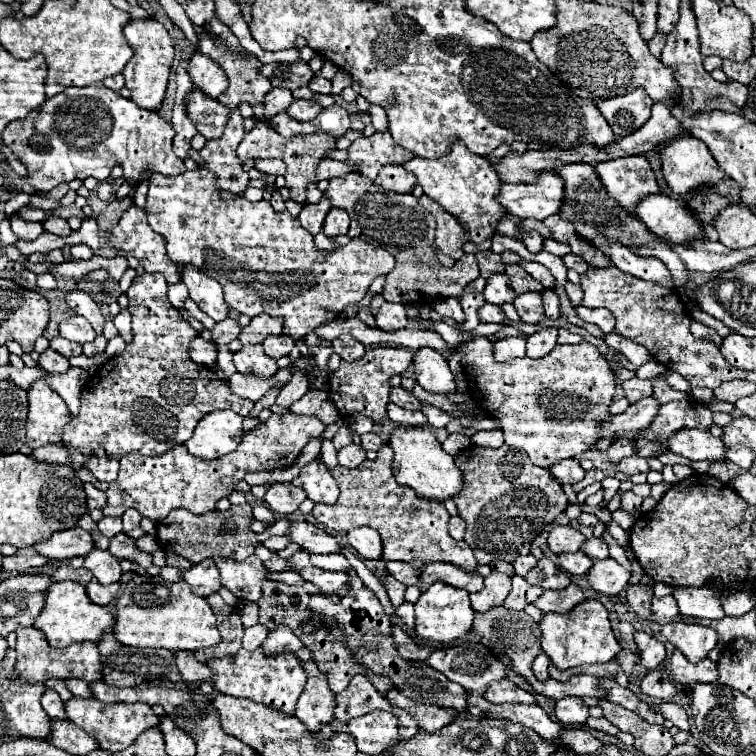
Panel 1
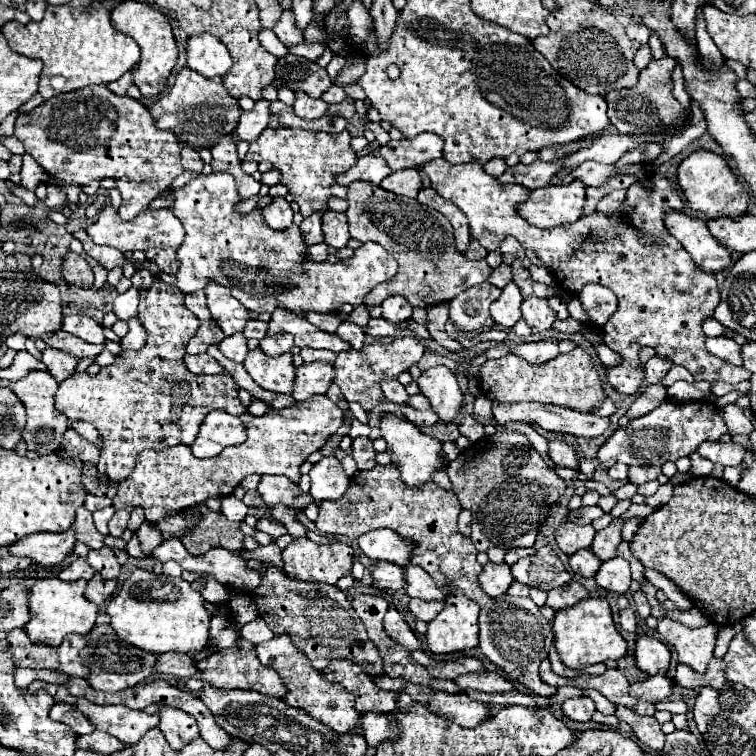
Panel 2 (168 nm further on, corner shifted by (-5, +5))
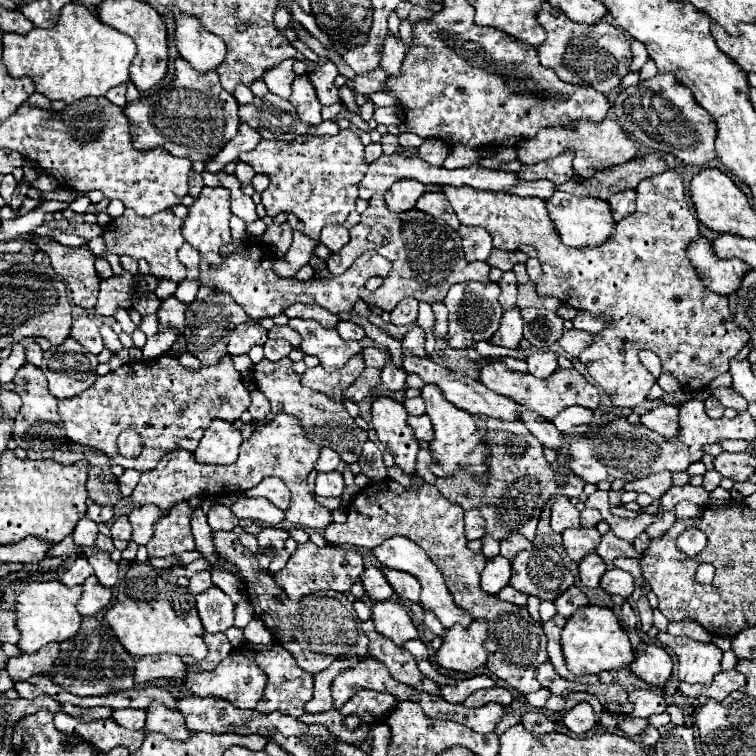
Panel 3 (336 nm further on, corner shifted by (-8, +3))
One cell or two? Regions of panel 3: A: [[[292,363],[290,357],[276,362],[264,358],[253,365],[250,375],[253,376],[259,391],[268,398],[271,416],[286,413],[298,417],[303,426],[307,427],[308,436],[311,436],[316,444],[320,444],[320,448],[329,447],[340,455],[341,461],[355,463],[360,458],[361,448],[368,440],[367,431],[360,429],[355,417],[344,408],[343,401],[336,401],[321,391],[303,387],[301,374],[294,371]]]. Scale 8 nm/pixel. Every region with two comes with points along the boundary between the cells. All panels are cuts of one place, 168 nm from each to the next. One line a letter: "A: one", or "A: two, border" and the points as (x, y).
A: one

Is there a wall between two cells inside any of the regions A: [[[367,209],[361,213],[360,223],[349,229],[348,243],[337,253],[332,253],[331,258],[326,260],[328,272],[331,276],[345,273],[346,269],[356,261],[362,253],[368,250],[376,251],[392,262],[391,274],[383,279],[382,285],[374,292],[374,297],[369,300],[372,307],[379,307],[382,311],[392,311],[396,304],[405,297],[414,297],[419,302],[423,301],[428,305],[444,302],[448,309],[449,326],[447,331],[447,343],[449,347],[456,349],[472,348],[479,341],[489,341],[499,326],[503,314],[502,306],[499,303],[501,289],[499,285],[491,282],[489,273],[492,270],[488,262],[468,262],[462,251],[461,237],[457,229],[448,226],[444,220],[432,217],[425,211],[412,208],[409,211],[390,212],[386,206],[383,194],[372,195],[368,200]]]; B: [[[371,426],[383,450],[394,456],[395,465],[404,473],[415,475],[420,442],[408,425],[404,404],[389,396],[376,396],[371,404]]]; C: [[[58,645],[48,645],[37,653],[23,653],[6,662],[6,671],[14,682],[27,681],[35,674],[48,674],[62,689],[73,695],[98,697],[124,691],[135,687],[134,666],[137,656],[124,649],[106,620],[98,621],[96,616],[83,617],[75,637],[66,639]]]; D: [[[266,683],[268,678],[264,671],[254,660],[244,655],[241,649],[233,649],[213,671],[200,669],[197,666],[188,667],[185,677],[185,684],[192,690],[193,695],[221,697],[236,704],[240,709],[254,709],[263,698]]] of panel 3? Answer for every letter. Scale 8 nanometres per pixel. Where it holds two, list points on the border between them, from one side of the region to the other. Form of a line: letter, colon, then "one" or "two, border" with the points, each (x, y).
A: two, border (490, 282), (468, 281), (456, 283), (447, 291), (443, 299), (444, 301)
B: one
C: two, border (60, 647), (54, 666), (45, 673)
D: one

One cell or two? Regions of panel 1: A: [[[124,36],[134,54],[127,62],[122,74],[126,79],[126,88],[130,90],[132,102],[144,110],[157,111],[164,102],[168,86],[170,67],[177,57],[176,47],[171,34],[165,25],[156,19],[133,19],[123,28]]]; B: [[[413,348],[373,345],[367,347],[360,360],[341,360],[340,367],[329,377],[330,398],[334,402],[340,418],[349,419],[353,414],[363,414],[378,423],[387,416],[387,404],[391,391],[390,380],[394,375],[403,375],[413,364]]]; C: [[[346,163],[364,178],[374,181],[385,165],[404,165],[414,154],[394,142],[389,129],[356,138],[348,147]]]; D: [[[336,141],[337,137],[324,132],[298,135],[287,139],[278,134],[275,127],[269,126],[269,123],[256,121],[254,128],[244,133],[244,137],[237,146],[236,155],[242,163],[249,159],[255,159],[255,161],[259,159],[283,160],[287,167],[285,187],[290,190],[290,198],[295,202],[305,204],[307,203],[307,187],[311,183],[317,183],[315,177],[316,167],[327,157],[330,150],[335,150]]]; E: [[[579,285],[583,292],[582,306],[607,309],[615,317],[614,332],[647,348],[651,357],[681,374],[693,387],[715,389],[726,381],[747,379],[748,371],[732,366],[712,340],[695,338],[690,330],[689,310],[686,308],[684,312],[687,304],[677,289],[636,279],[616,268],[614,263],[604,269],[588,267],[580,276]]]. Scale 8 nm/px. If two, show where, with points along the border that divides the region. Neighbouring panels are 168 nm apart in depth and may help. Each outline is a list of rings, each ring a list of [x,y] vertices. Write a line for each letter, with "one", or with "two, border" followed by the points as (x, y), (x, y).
A: one
B: one
C: one
D: one
E: one

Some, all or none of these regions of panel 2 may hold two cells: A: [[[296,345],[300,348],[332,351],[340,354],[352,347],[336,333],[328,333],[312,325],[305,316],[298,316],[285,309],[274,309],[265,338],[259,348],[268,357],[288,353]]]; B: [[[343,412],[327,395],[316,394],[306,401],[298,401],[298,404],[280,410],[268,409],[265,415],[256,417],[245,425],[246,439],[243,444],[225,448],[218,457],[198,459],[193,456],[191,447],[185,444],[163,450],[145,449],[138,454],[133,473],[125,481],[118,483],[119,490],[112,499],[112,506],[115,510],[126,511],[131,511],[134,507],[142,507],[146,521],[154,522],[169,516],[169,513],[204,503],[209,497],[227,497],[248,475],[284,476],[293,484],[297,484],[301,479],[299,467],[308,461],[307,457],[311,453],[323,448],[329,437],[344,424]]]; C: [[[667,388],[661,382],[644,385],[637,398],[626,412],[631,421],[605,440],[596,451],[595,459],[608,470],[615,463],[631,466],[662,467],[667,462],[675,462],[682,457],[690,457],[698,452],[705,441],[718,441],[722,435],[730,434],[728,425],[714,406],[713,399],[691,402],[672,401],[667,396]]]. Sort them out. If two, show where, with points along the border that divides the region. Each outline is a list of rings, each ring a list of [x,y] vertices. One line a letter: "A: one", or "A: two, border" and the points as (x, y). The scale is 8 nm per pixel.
A: two, border (266, 336), (276, 333), (288, 333), (293, 338), (294, 344)
B: one
C: two, border (667, 397), (652, 411), (630, 419)

